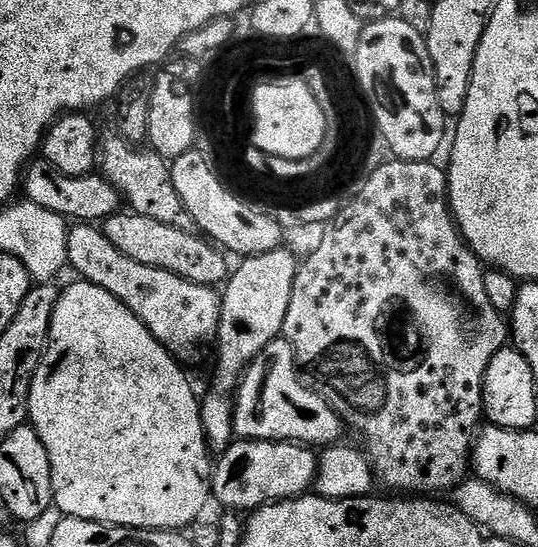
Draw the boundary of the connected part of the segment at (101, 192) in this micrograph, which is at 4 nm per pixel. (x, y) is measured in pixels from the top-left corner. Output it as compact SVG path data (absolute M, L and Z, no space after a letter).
M34 160L27 165L24 171L24 194L29 201L40 204L40 208L48 208L48 212L56 212L61 218L78 224L98 224L120 210L118 189L101 173L69 178L45 160Z

